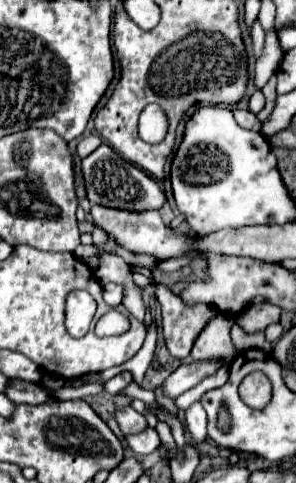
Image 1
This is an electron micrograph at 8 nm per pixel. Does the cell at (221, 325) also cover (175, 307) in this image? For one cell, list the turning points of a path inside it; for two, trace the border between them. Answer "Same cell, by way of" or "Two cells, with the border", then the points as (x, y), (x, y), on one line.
Two cells, with the border (190, 356), (199, 332), (203, 330), (205, 324), (211, 318), (216, 316), (217, 312)

